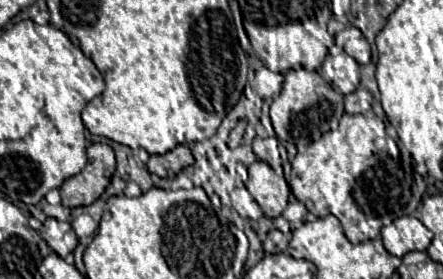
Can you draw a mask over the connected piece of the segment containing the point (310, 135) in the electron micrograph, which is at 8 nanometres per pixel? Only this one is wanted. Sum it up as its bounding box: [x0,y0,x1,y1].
[269,68,343,152]

